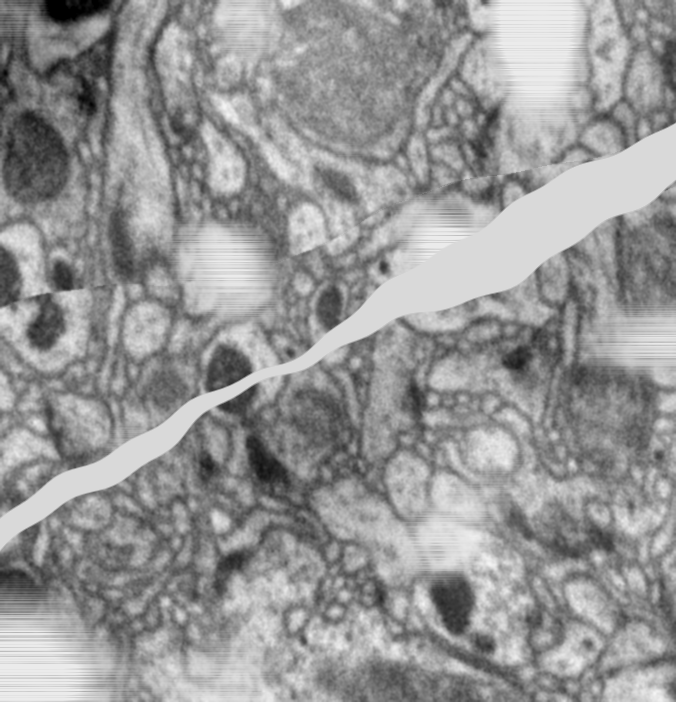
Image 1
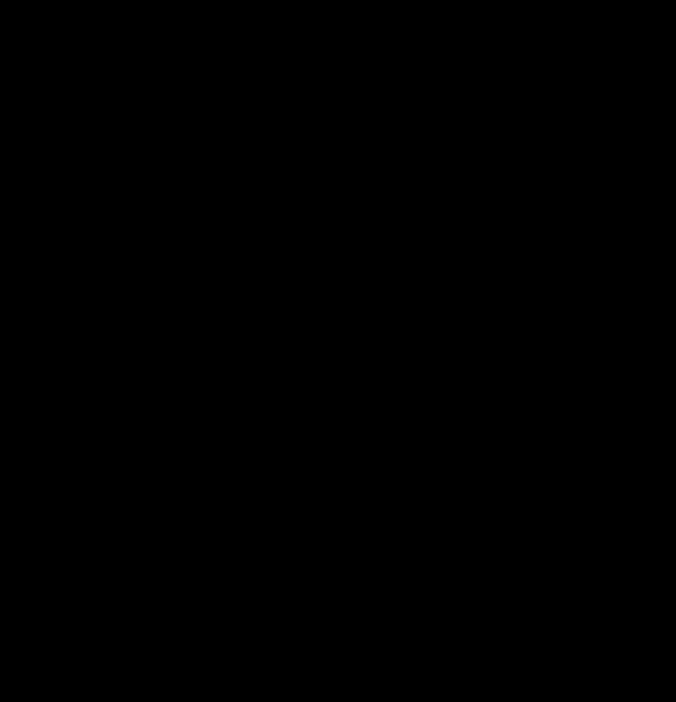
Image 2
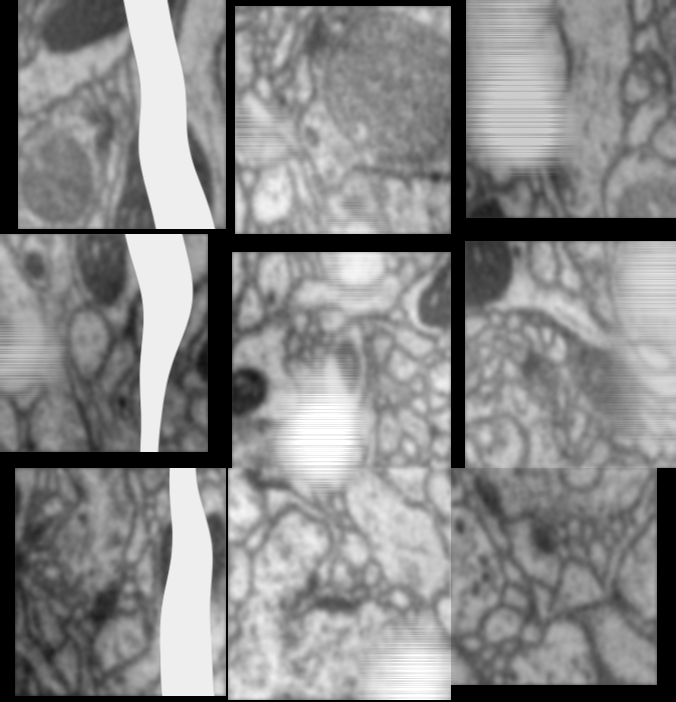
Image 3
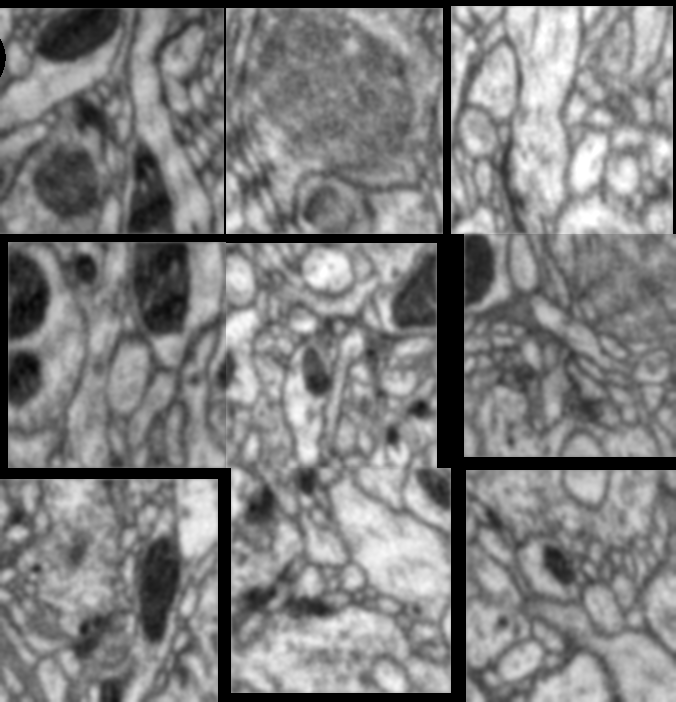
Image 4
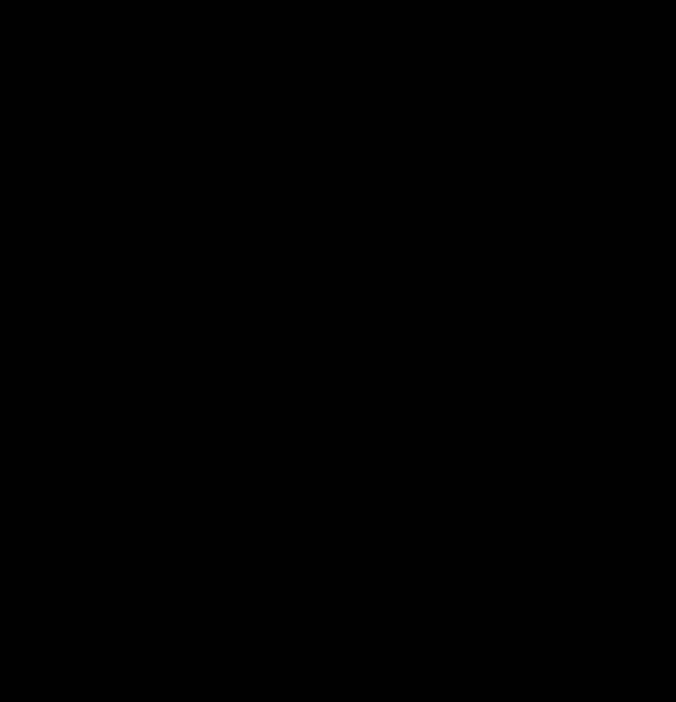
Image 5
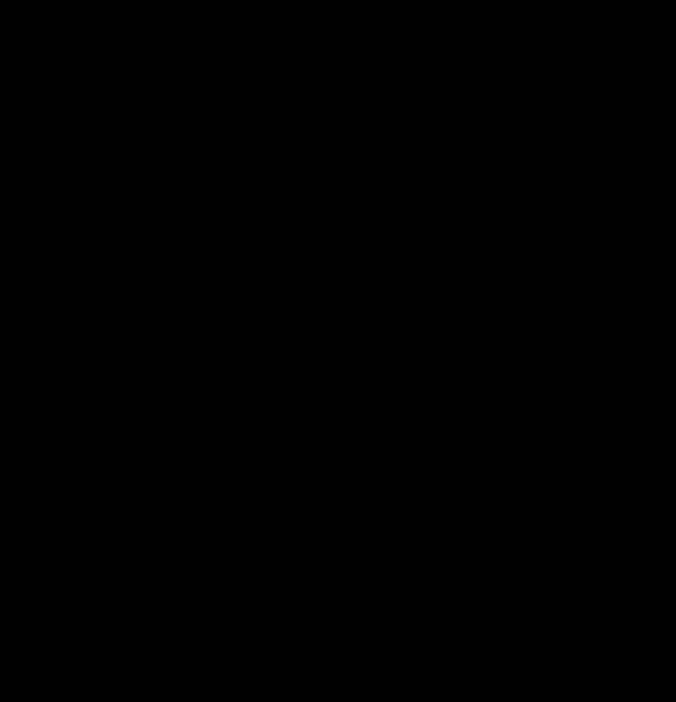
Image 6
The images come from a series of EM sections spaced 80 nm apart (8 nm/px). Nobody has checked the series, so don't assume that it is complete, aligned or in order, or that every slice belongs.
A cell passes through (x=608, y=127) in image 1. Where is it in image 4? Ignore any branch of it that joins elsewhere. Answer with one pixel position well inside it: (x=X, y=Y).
(x=622, y=174)

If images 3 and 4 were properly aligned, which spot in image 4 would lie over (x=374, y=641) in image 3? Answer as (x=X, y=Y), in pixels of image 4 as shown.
(x=352, y=643)

